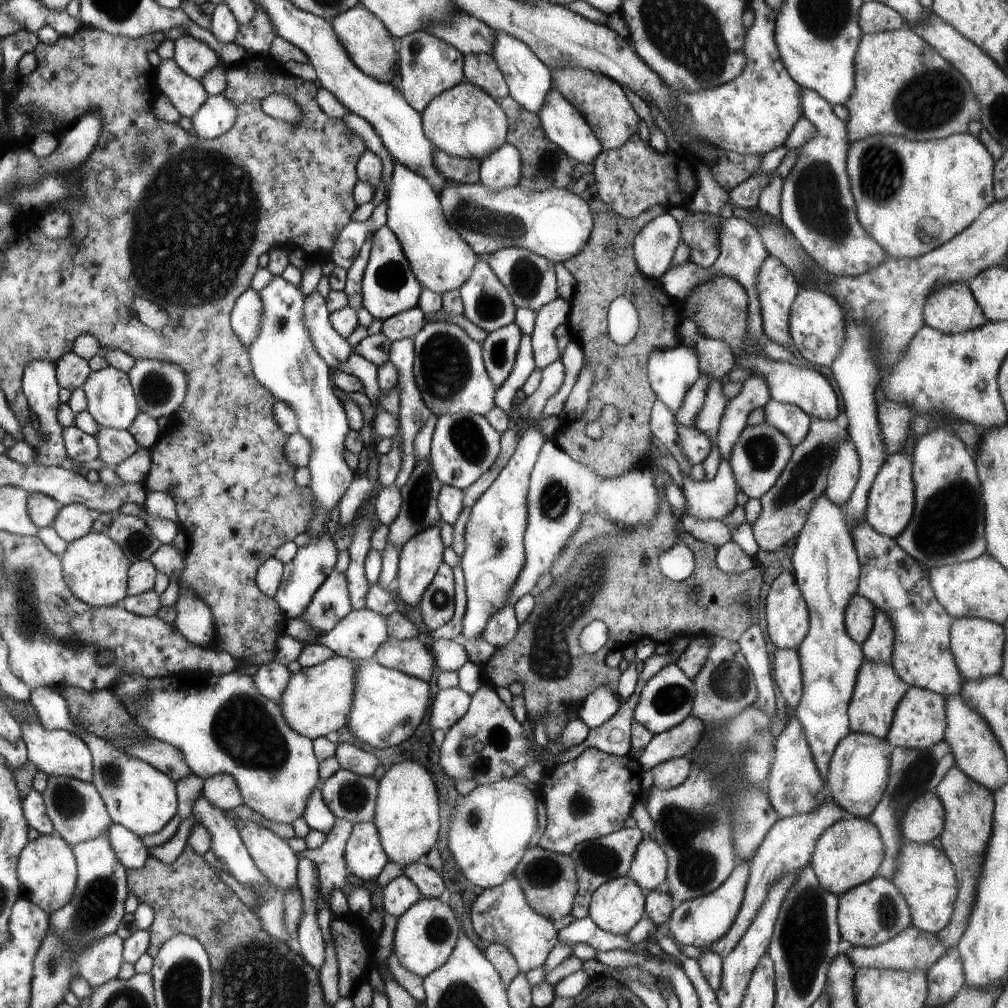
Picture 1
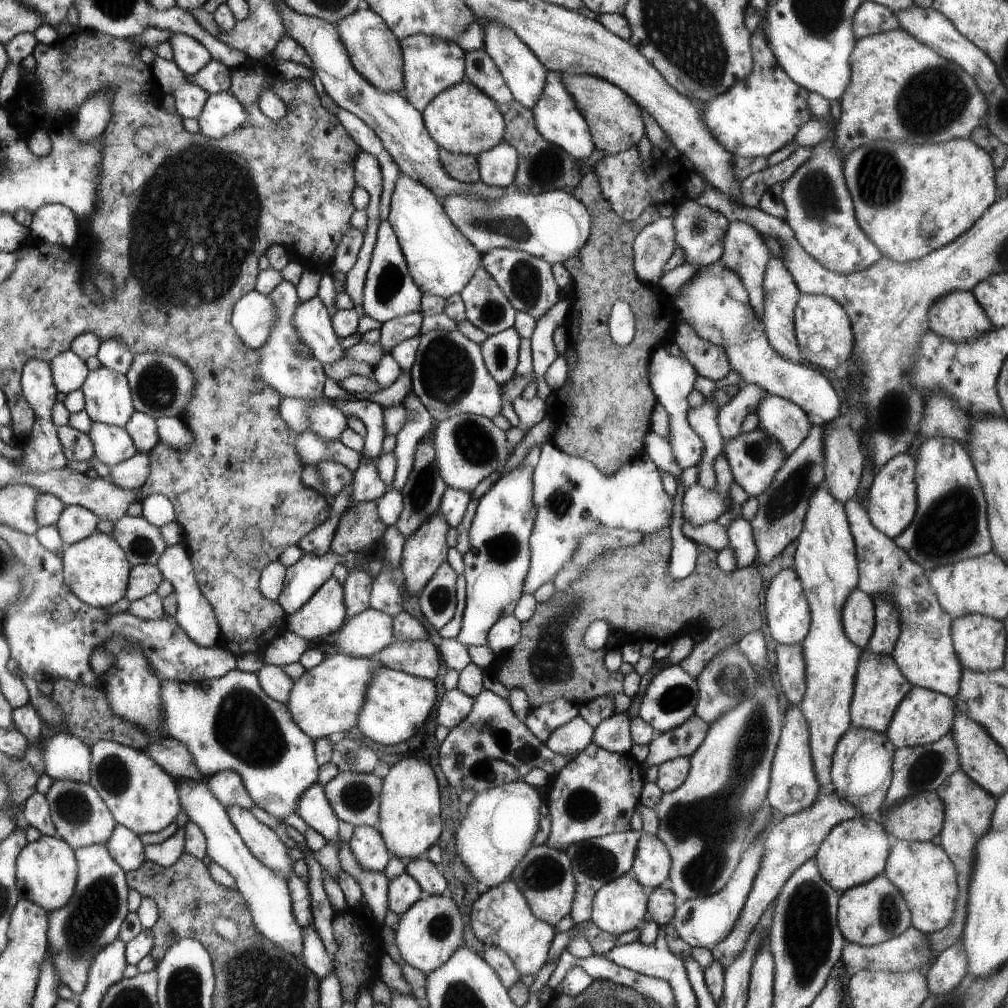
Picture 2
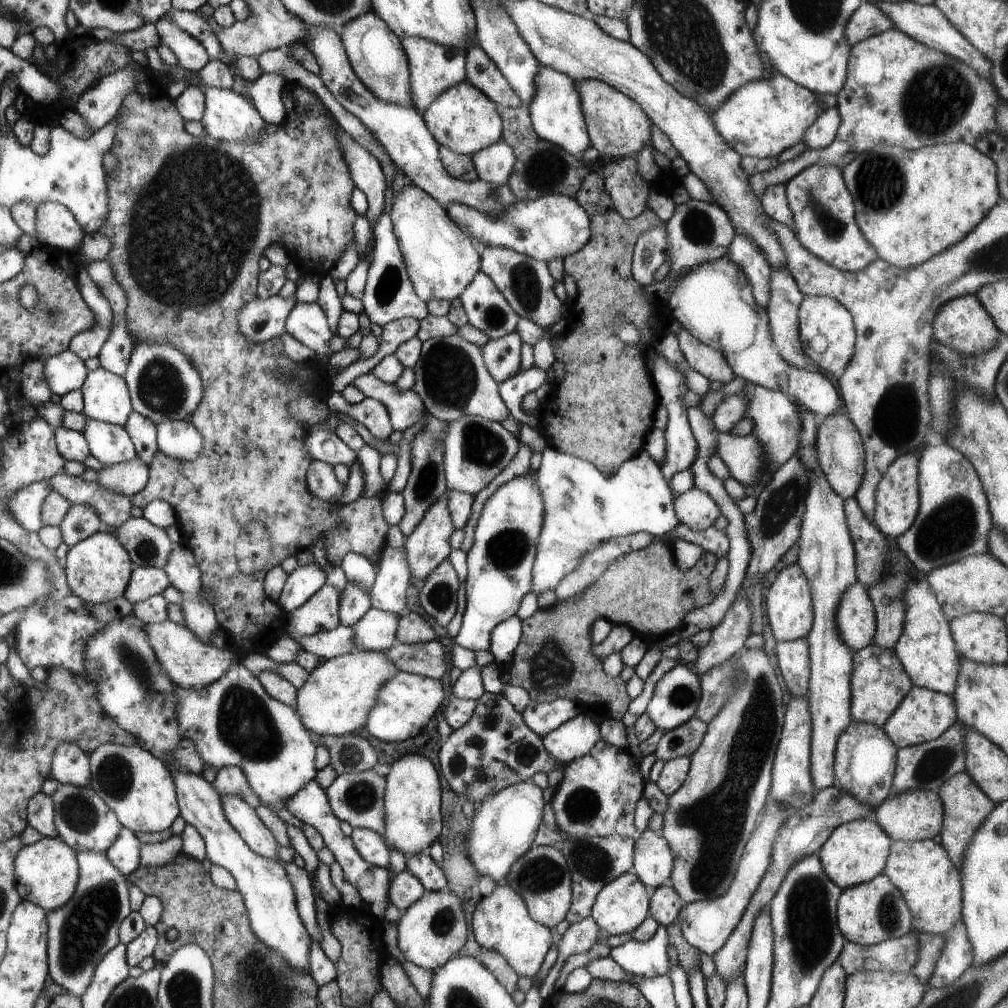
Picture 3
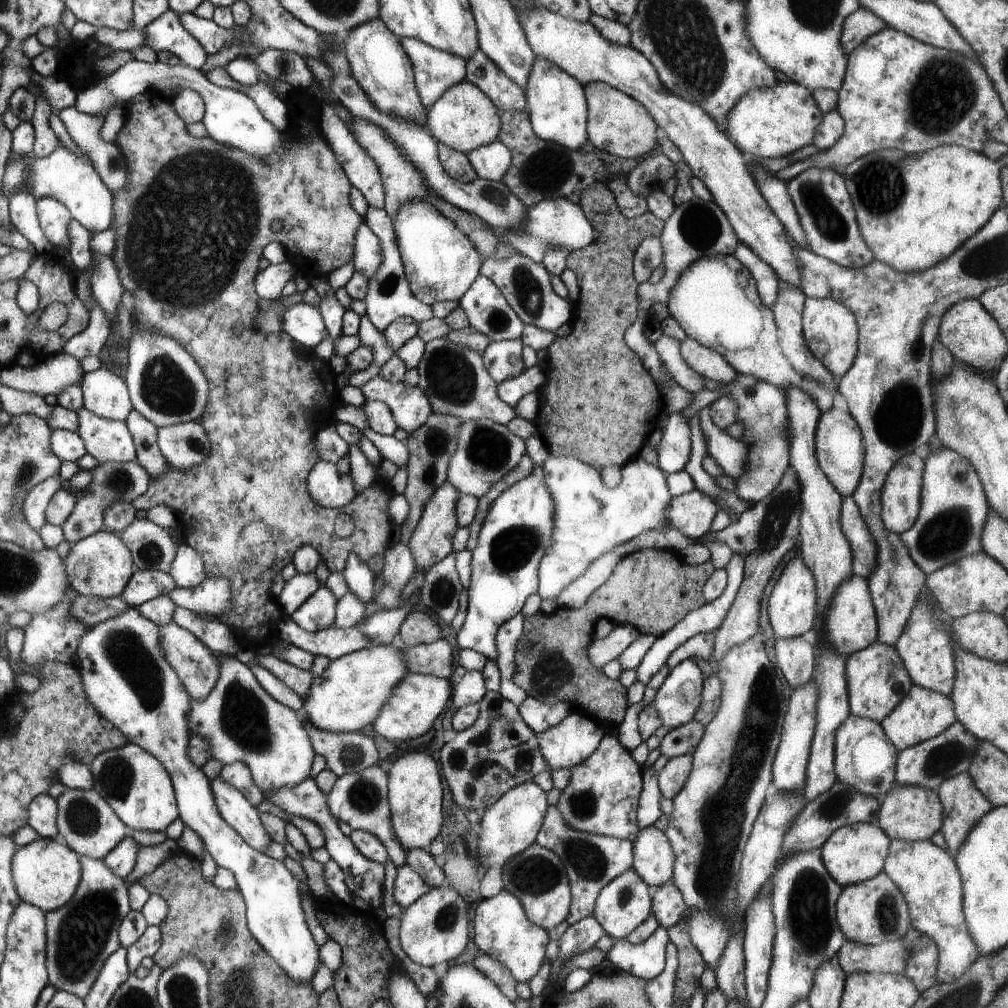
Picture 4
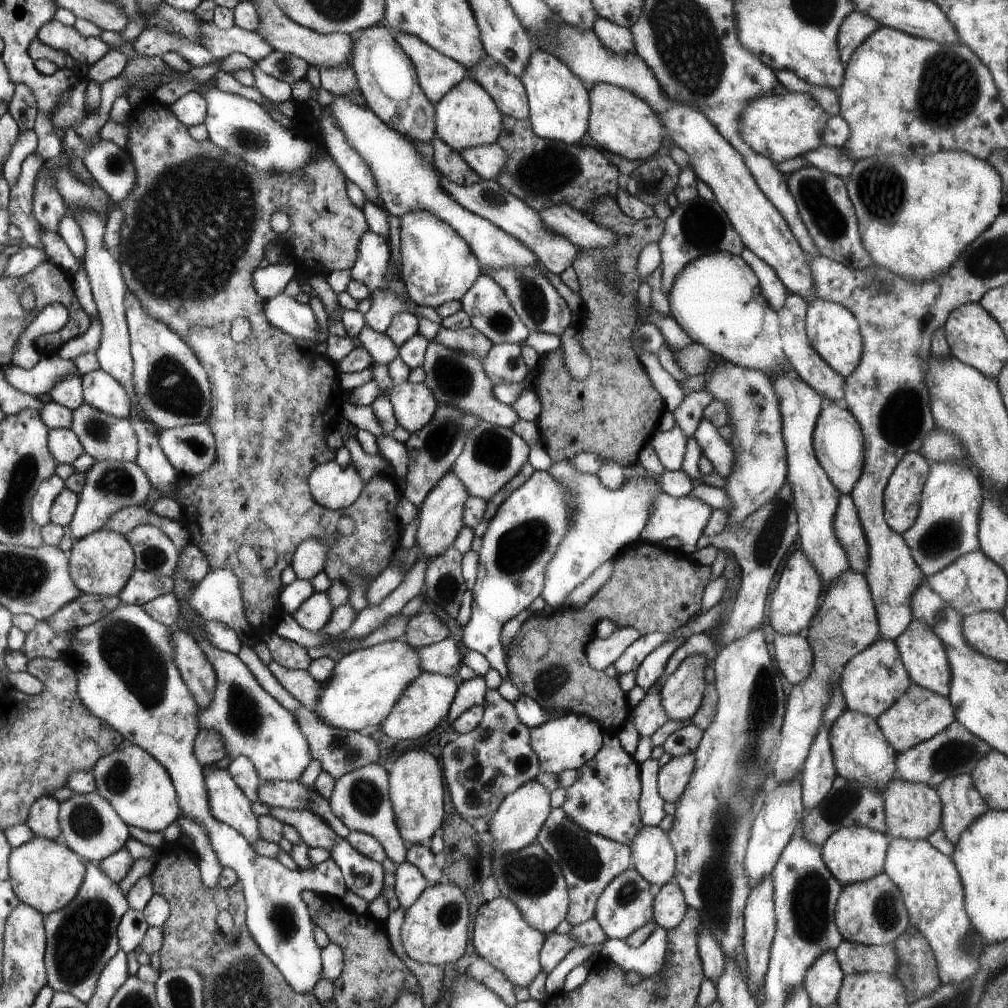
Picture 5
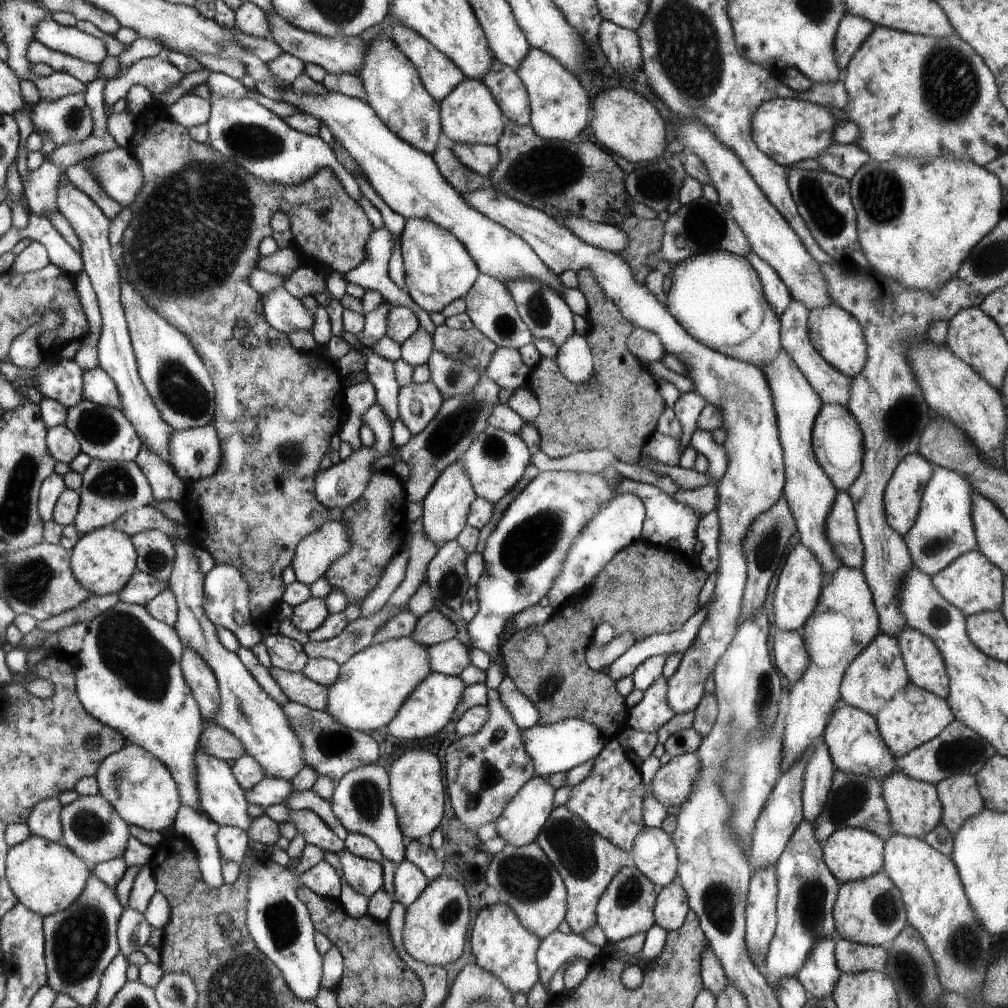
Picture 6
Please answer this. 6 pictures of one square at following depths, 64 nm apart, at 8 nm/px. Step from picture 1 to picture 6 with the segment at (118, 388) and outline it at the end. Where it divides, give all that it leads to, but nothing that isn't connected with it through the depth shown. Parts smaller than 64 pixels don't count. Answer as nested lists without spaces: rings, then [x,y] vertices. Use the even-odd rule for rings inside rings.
[[[101,366],[83,372],[83,400],[121,410],[121,394],[117,392],[117,384]]]

